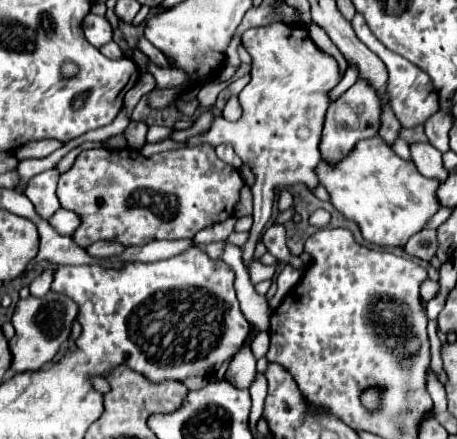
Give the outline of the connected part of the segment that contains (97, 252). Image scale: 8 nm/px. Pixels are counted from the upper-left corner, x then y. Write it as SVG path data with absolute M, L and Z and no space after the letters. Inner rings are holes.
M98 241L85 250L92 257L106 258L121 254L125 248L118 242Z

